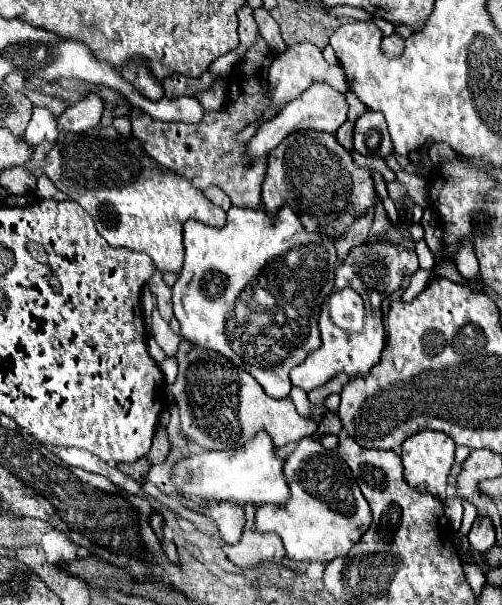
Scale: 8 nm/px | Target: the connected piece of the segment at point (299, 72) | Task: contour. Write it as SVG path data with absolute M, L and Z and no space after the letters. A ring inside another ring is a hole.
M298 43L298 45L288 47L282 55L278 55L272 61L272 65L268 69L268 99L270 99L268 109L280 111L288 101L300 97L300 93L304 93L316 81L324 81L324 83L332 85L336 91L340 91L340 93L348 91L344 69L340 65L328 65L316 45Z

